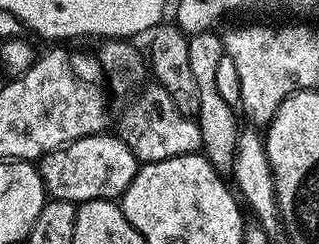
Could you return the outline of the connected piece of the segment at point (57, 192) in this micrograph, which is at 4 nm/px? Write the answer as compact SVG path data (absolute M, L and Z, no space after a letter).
M97 134L75 140L64 148L41 156L38 161L44 191L54 200L83 202L101 198L120 198L136 176L138 161L123 140L115 135Z

